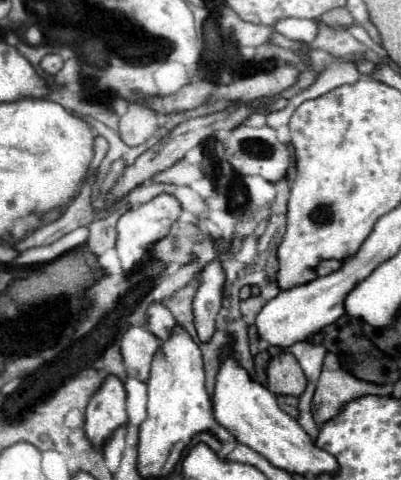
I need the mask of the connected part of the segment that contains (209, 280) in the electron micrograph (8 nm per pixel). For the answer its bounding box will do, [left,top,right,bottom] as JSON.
[194,255,226,343]

